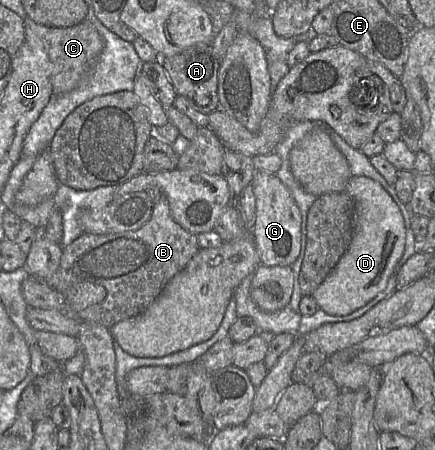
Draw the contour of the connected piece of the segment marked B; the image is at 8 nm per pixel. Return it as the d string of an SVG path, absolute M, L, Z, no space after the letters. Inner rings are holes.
M162 195L161 198L153 206L150 219L144 225L142 225L139 229L134 231L125 231L125 232L112 233L112 234L83 233L78 239L72 242L69 246L64 247L62 251L60 266L56 271L56 273L52 276L48 285L50 285L59 293L61 293L64 296L65 300L67 300L68 295L75 294L75 291L81 285L84 285L84 284L102 285L106 290L105 298L101 302L91 305L86 309L82 310L76 316L81 322L95 322L95 323L104 325L108 328L111 328L118 321L136 316L137 314L145 310L159 296L159 294L161 293L162 289L167 284L167 282L186 266L186 264L198 252L199 249L200 248L198 246L197 236L185 230L177 222L174 221L170 213L167 198L165 195Z

